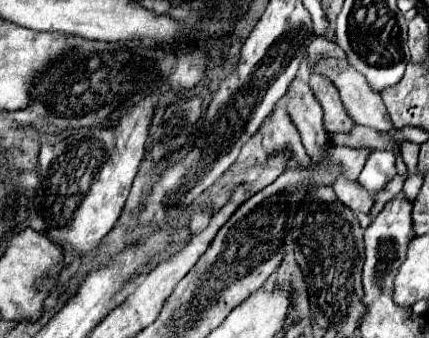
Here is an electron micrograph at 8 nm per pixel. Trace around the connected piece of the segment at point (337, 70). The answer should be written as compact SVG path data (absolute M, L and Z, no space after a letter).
M320 58L312 64L312 70L320 76L326 76L340 92L340 98L344 102L344 108L348 110L348 116L356 122L356 124L364 124L364 126L370 126L378 132L394 132L394 128L390 128L390 116L386 114L386 106L382 102L382 96L378 92L374 92L366 78L362 74L358 74L350 64L348 60L336 60L336 58Z

